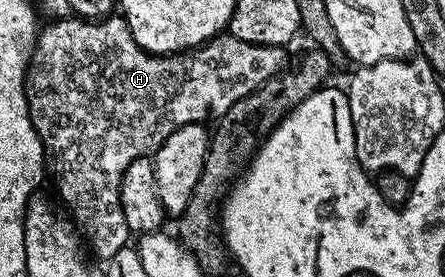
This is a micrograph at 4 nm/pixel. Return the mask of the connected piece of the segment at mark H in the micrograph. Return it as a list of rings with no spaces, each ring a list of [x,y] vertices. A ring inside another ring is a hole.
[[[60,16],[52,20],[52,23],[45,30],[43,27],[37,33],[35,43],[30,50],[28,71],[24,73],[24,95],[28,101],[28,115],[38,132],[40,143],[44,145],[44,161],[47,173],[50,178],[56,181],[56,190],[60,193],[61,200],[65,202],[63,205],[66,207],[67,213],[74,219],[76,229],[82,235],[87,249],[97,259],[113,258],[118,251],[129,245],[130,231],[126,224],[126,216],[120,207],[120,185],[126,168],[130,168],[130,164],[134,160],[155,155],[156,149],[166,140],[166,136],[170,136],[170,132],[174,132],[180,126],[194,124],[195,122],[207,123],[208,118],[219,120],[226,112],[230,112],[230,108],[234,108],[234,104],[238,104],[238,100],[250,96],[250,92],[254,92],[262,84],[266,84],[266,80],[270,80],[275,74],[279,74],[281,70],[285,69],[286,63],[289,61],[289,59],[287,60],[288,52],[282,46],[250,44],[246,40],[238,40],[233,34],[221,32],[210,41],[205,42],[204,45],[187,52],[149,54],[134,40],[134,36],[128,27],[128,21],[122,16],[105,16],[99,20],[89,20],[79,16]]]

